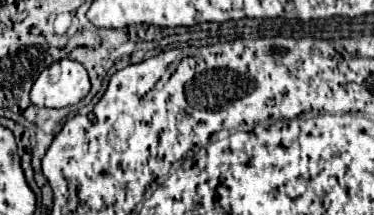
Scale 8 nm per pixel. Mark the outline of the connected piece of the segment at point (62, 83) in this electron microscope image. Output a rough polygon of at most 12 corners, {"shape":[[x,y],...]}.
{"shape":[[61,59],[31,89],[37,107],[79,103],[91,89],[81,63]]}

